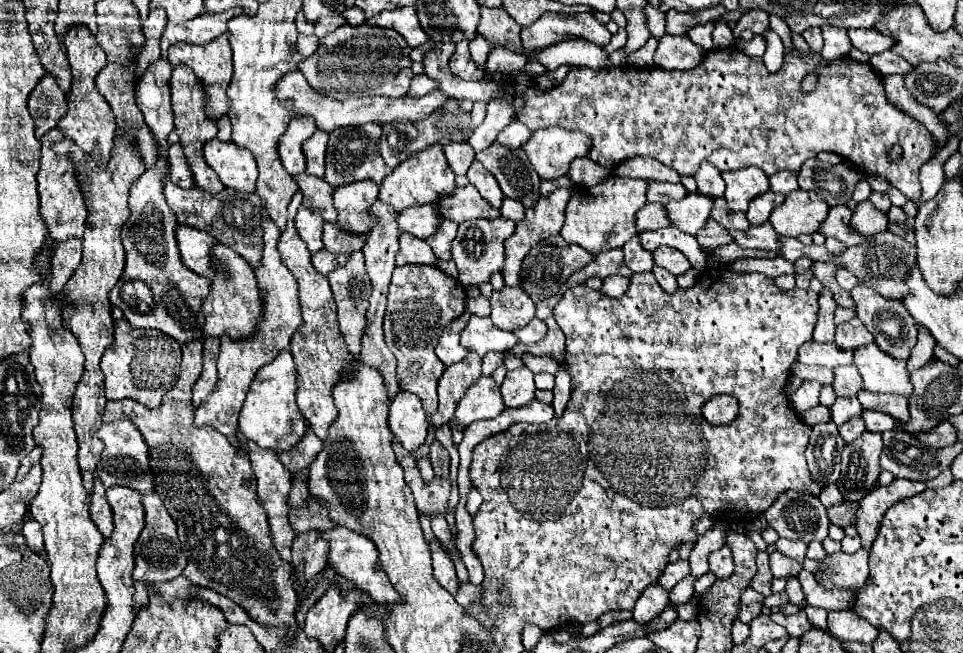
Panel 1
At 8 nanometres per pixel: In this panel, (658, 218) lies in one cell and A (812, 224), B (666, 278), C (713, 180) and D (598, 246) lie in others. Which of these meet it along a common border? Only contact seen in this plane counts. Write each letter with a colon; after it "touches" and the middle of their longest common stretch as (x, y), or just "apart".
A: apart
B: apart
C: apart
D: touches (634, 218)

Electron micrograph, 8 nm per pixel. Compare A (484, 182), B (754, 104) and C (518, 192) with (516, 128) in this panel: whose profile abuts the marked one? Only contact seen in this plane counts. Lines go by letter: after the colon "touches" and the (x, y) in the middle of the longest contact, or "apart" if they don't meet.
A: apart
B: touches (524, 124)
C: touches (507, 146)

